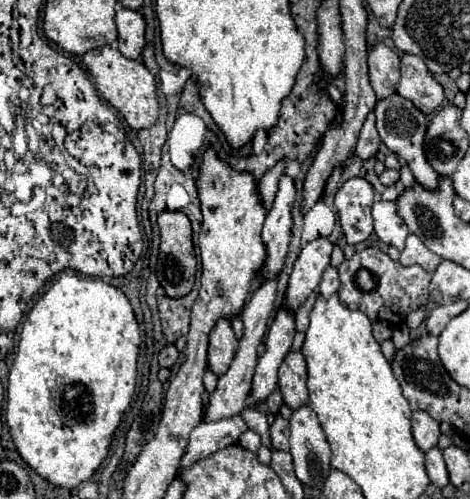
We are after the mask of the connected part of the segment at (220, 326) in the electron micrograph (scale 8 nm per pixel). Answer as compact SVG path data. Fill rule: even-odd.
M221 319L209 335L209 369L217 377L221 377L229 369L237 347L239 341L231 329L231 323L227 319Z

